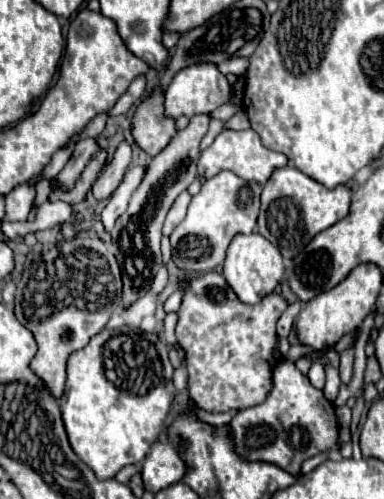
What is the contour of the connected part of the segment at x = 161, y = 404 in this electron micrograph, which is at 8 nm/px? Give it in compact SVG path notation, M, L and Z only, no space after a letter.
M103 329L91 337L89 345L75 351L67 359L67 383L61 399L61 417L71 443L71 449L77 457L93 469L99 479L111 479L125 465L139 463L149 447L159 439L159 433L169 415L175 387L171 381L173 365L169 361L169 349L161 337L155 333L123 329Z

